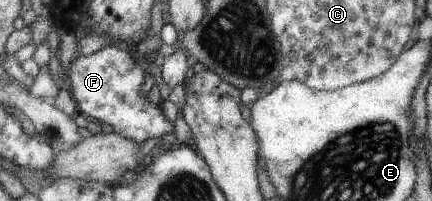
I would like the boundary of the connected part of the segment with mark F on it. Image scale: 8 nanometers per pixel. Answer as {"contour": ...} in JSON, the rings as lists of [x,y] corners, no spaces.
{"contour":[[[107,45],[89,55],[76,56],[68,65],[65,82],[76,106],[76,113],[99,124],[110,124],[114,133],[144,142],[171,128],[159,111],[159,106],[150,104],[146,96],[138,94],[144,74],[126,50]]]}

